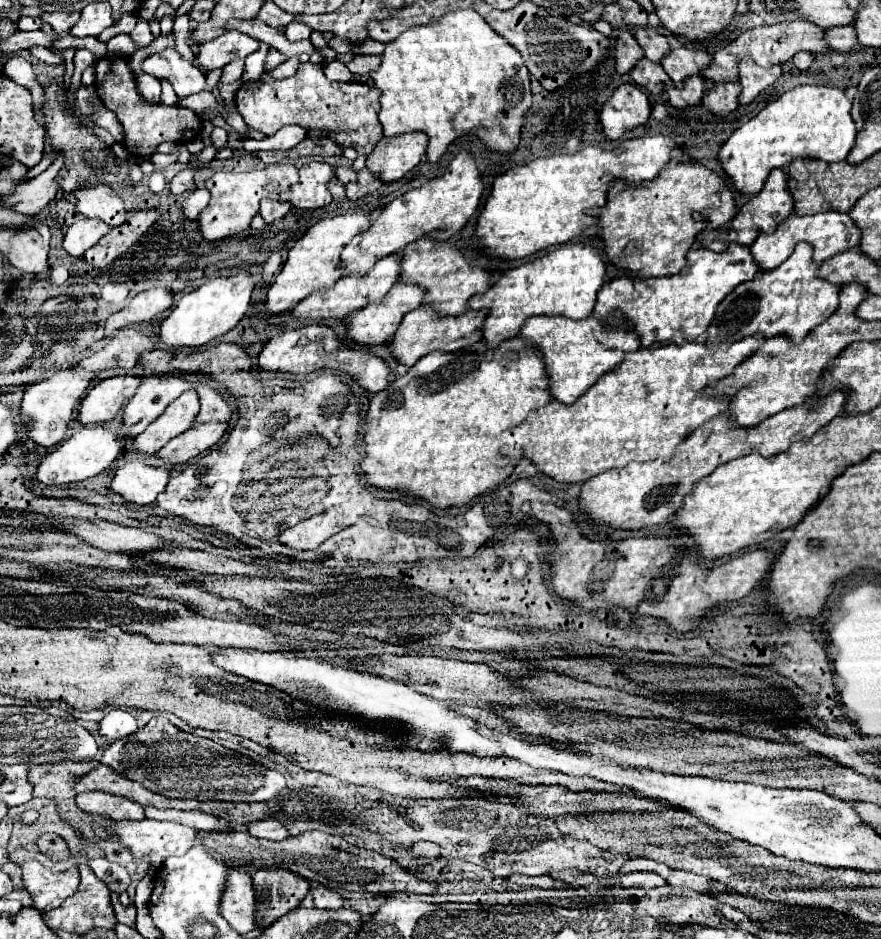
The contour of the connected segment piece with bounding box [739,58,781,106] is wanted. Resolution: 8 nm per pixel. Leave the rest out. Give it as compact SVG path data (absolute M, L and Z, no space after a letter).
M743 58L739 62L739 76L739 82L743 86L739 102L745 106L751 104L767 86L771 86L781 76L781 66L771 66L767 70L751 62L751 58Z

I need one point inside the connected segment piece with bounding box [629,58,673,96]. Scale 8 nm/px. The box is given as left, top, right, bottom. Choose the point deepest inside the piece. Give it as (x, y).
(651, 76)

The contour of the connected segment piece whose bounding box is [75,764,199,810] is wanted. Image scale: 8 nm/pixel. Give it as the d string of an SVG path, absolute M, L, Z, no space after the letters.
M99 764L95 770L91 770L87 776L79 778L75 782L75 792L91 792L91 790L103 790L107 794L119 794L123 798L131 798L133 802L139 802L143 806L155 806L155 808L179 808L179 810L197 810L197 800L171 800L163 798L161 794L149 792L139 782L131 782L129 778L123 778L121 774L111 772L109 766Z

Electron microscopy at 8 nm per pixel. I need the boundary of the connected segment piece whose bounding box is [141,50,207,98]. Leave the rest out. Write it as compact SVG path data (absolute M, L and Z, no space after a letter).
M163 50L149 56L147 60L143 60L141 70L155 78L167 78L179 98L187 98L191 94L207 90L205 74L199 72L177 50Z

